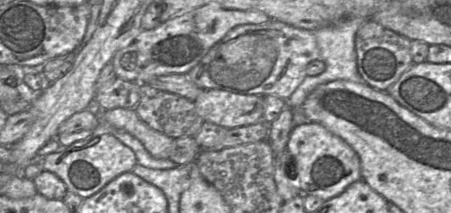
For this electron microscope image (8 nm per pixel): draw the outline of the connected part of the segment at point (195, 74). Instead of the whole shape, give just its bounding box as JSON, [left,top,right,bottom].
[187,19,319,99]

